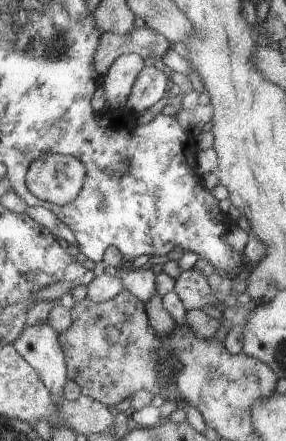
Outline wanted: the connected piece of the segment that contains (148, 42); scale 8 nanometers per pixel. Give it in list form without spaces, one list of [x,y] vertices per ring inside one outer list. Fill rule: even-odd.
[[[147,25],[137,27],[127,35],[105,32],[95,57],[95,66],[101,77],[105,77],[110,73],[113,63],[124,54],[138,54],[143,60],[160,60],[171,50],[171,45],[166,36]]]

